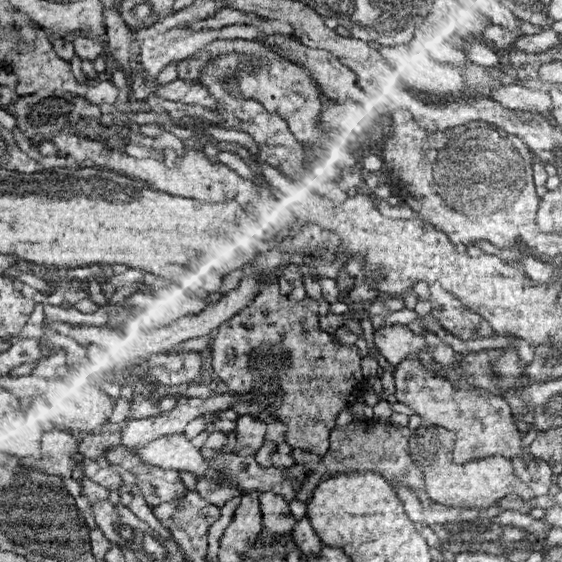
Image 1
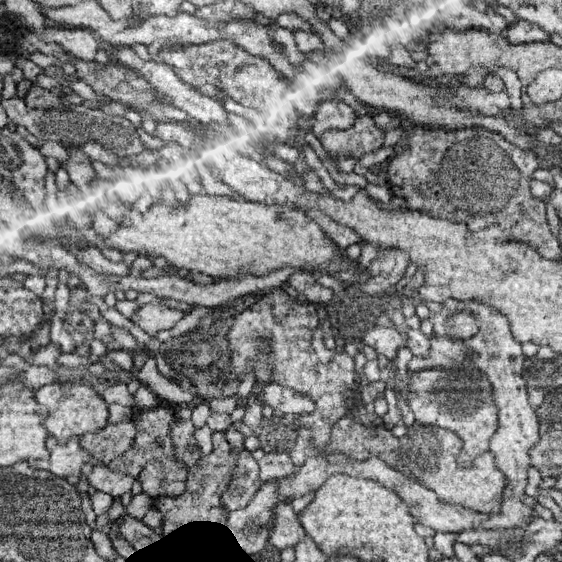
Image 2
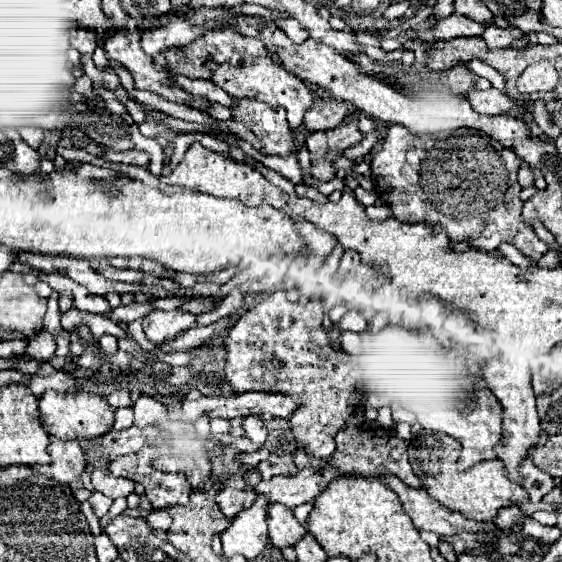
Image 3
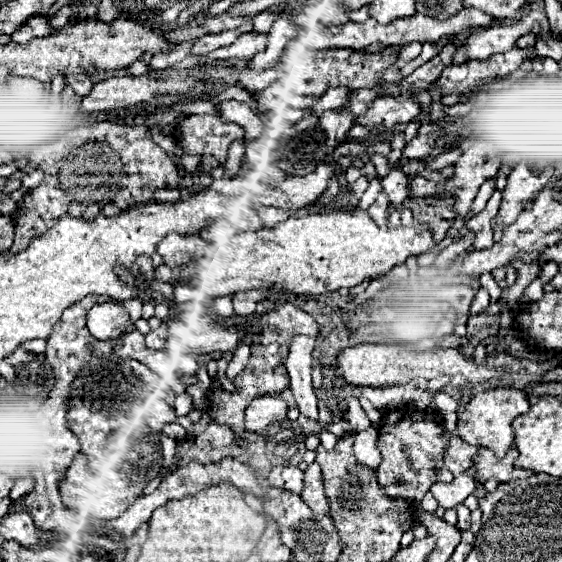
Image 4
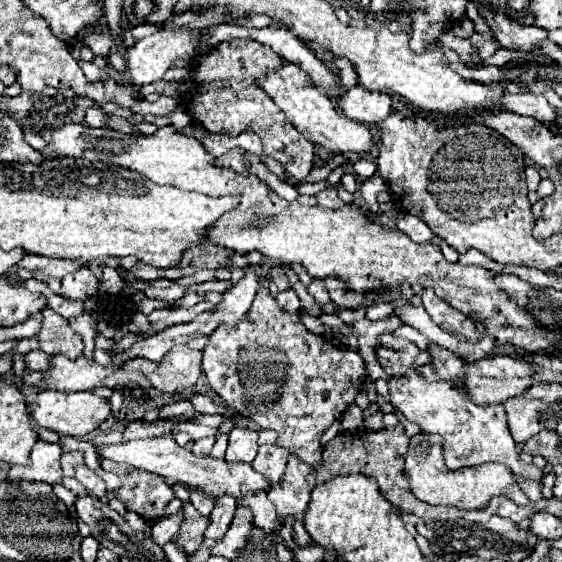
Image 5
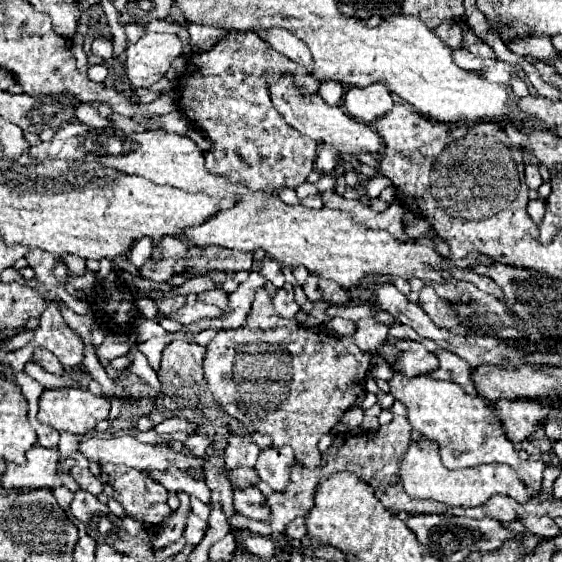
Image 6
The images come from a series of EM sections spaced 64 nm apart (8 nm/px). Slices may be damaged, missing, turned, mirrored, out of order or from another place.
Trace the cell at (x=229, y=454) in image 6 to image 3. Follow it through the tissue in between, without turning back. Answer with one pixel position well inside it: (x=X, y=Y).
(x=256, y=431)

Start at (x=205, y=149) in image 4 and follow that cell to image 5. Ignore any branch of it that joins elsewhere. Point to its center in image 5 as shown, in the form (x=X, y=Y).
(x=304, y=189)

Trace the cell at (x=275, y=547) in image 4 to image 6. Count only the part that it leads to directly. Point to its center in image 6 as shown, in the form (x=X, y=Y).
(x=250, y=502)

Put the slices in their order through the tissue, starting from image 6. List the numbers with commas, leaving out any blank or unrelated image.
6, 5, 1, 3, 2, 4

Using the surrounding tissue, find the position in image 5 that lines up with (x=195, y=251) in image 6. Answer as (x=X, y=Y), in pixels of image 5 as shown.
(x=195, y=251)

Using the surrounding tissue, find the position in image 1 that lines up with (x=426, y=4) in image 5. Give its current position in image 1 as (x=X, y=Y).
(x=420, y=10)

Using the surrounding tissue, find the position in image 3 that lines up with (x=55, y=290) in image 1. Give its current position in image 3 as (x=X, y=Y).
(x=70, y=286)

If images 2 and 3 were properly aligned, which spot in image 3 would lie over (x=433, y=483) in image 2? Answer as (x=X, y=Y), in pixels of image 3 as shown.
(x=437, y=488)

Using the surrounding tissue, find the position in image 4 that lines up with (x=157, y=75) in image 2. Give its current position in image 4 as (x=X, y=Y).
(x=396, y=78)

